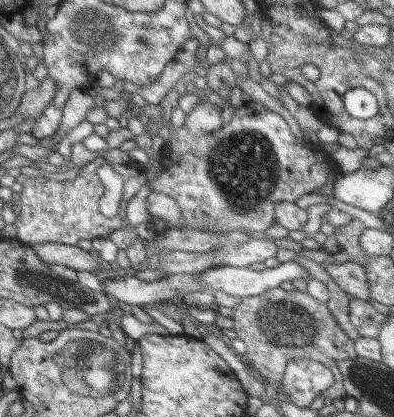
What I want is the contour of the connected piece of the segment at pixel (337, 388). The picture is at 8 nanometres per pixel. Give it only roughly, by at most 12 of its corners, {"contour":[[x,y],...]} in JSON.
{"contour":[[269,288],[230,308],[244,364],[279,384],[290,359],[323,364],[344,399],[337,360],[353,341],[325,304]]}

